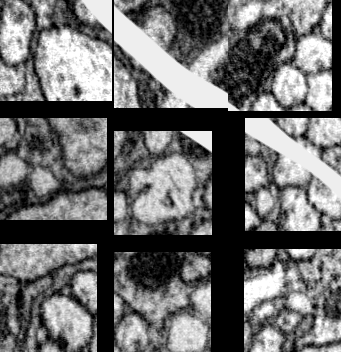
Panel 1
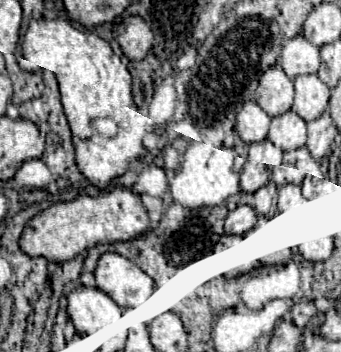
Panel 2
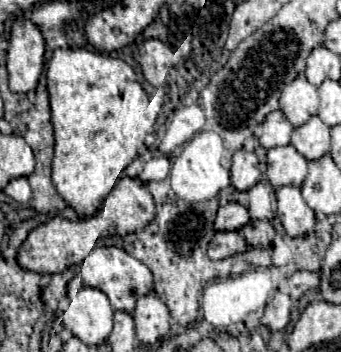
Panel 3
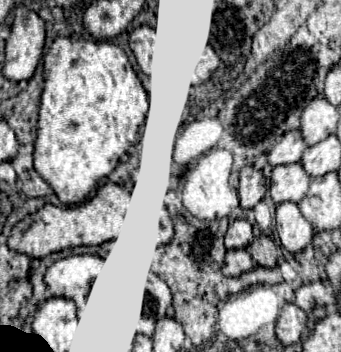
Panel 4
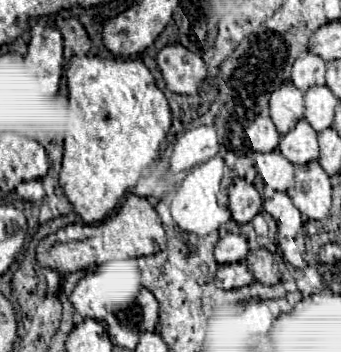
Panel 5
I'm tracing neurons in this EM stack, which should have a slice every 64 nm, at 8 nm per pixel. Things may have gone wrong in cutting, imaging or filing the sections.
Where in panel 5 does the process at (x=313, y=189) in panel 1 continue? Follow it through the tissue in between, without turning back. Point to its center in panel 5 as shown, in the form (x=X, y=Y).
(x=312, y=196)

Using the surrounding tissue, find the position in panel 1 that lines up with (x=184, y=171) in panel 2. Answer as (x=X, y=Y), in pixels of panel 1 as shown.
(x=148, y=191)

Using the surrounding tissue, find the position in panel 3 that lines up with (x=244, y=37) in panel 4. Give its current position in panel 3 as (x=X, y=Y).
(x=222, y=20)

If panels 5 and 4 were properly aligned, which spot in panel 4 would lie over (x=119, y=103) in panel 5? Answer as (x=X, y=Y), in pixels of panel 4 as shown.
(x=99, y=87)

